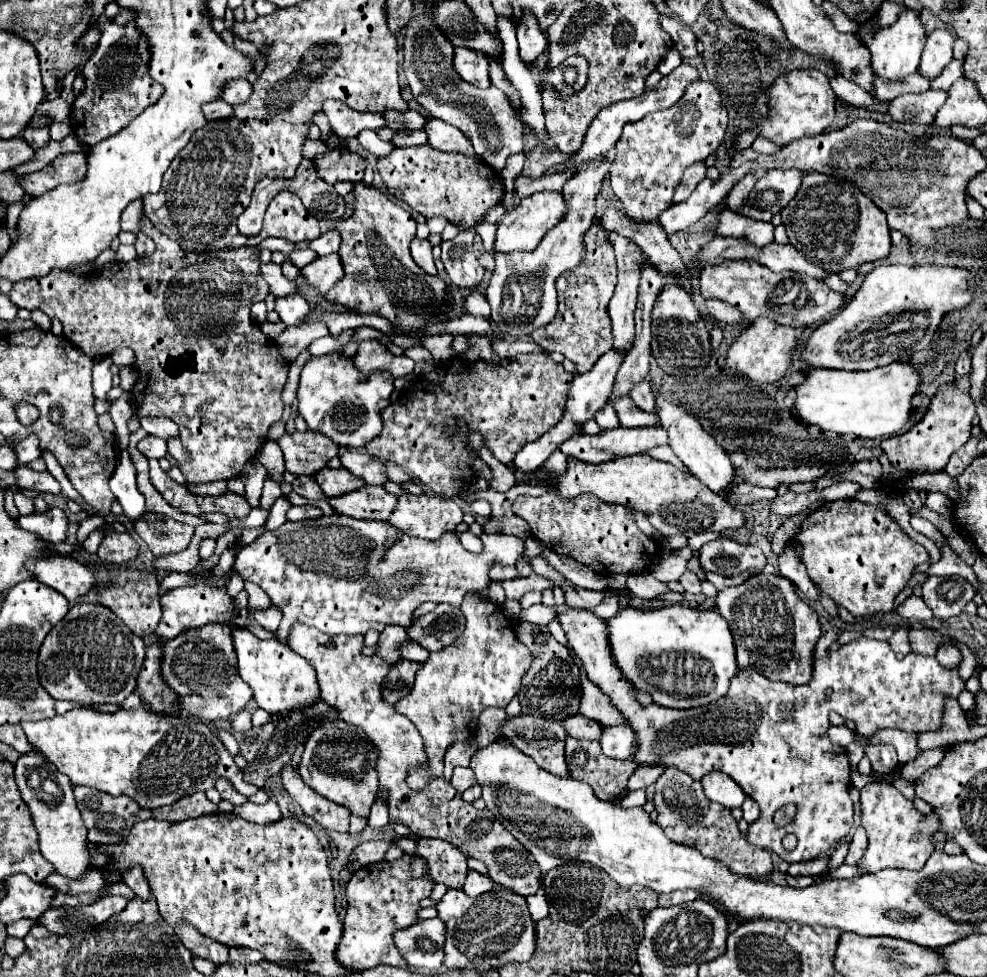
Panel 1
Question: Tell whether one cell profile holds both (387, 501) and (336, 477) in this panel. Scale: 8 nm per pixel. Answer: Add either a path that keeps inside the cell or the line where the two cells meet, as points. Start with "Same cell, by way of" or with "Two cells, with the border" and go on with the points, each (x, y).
Two cells, with the border (326, 498), (335, 498), (336, 496), (347, 495), (348, 492), (353, 492), (359, 490), (360, 488), (363, 488), (365, 484)

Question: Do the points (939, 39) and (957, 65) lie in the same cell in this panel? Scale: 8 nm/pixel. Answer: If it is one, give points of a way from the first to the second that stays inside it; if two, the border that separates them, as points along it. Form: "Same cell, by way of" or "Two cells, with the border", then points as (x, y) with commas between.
Two cells, with the border (931, 81), (938, 78), (938, 76), (942, 74), (944, 68), (946, 68), (946, 66), (950, 64), (950, 62), (953, 59)

